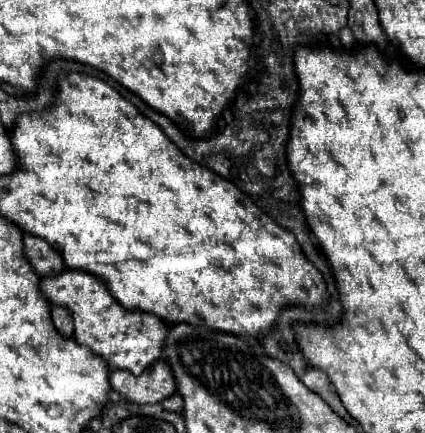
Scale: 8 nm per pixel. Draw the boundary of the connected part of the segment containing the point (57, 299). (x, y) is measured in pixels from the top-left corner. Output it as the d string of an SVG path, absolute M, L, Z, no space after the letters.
M66 270L54 276L46 276L40 288L50 304L66 306L74 316L74 338L80 346L88 346L102 356L112 368L124 368L132 374L142 374L152 362L162 358L166 346L166 324L162 318L148 312L130 312L108 294L108 288L100 278L78 270Z

